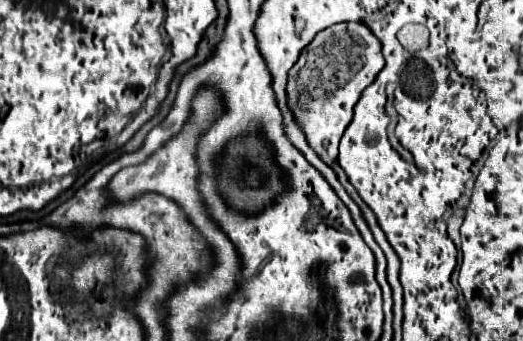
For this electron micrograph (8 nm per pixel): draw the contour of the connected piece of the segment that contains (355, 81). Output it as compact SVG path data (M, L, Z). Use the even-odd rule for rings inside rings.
M361 22L337 23L325 28L323 32L319 32L315 36L315 40L301 52L299 60L289 70L287 94L289 94L289 106L291 106L293 114L299 118L309 144L325 160L325 164L335 168L339 182L361 208L377 244L385 252L387 262L389 262L387 280L393 288L393 296L399 306L399 302L403 298L401 296L403 290L401 290L401 282L399 282L399 256L393 252L393 248L389 248L389 242L385 240L385 234L381 232L377 218L373 216L373 212L369 212L367 204L361 204L361 196L357 196L357 190L349 184L349 180L345 180L345 172L341 172L341 166L337 162L337 146L339 146L339 140L341 140L345 128L349 126L349 122L353 118L353 108L355 108L357 100L361 98L361 92L377 78L377 74L383 70L383 66L385 66L385 58L381 54L381 42L365 24Z

